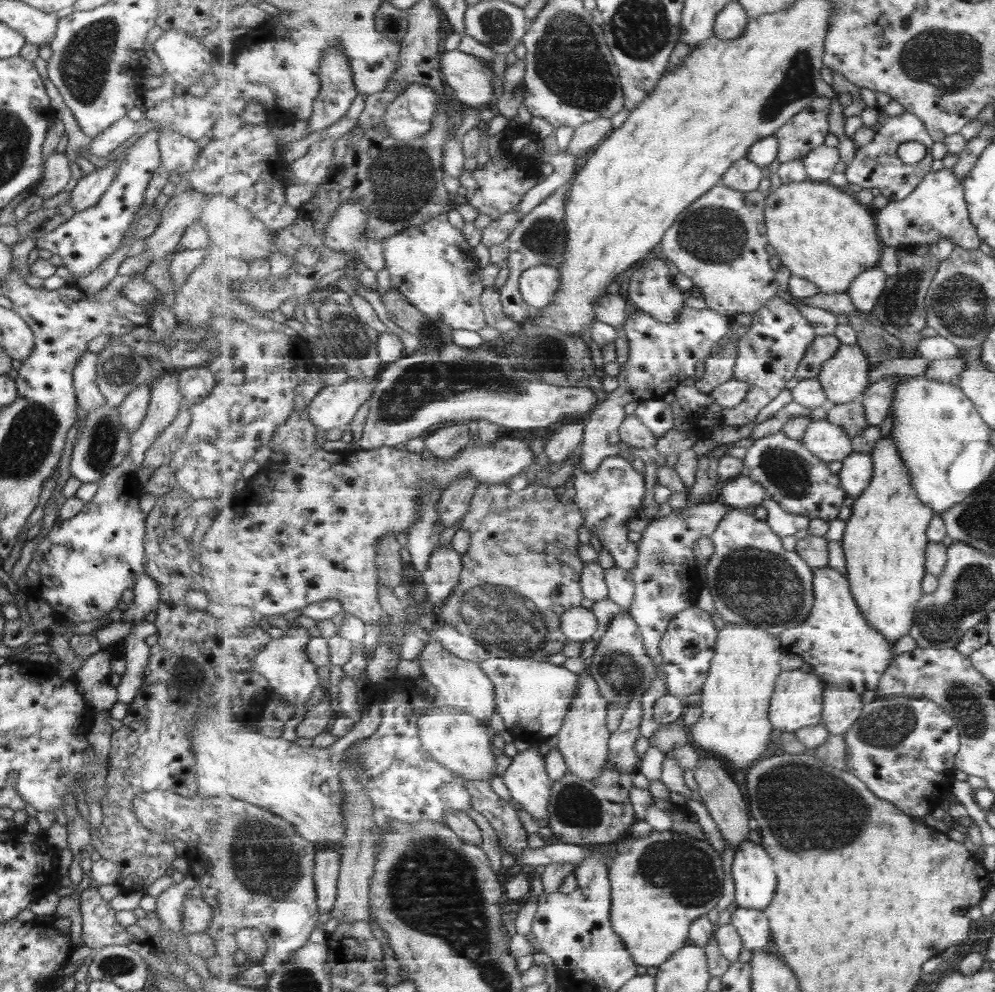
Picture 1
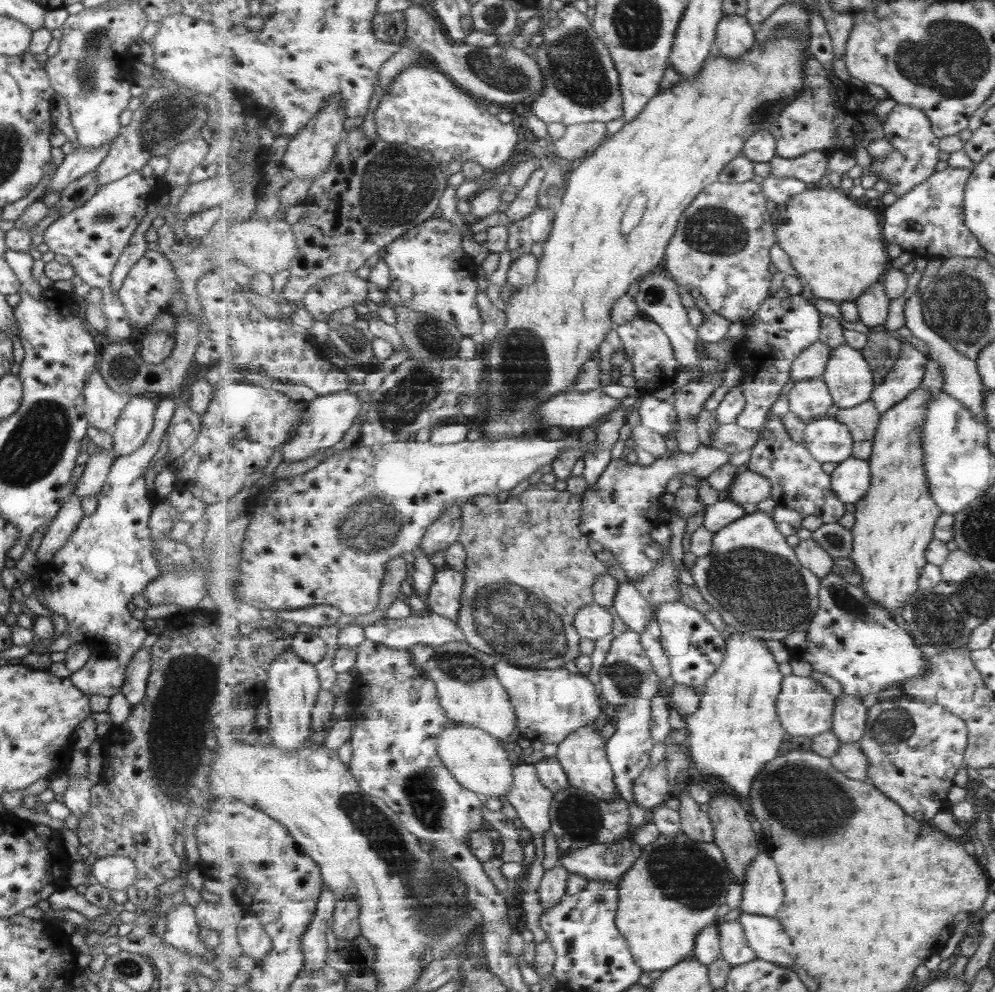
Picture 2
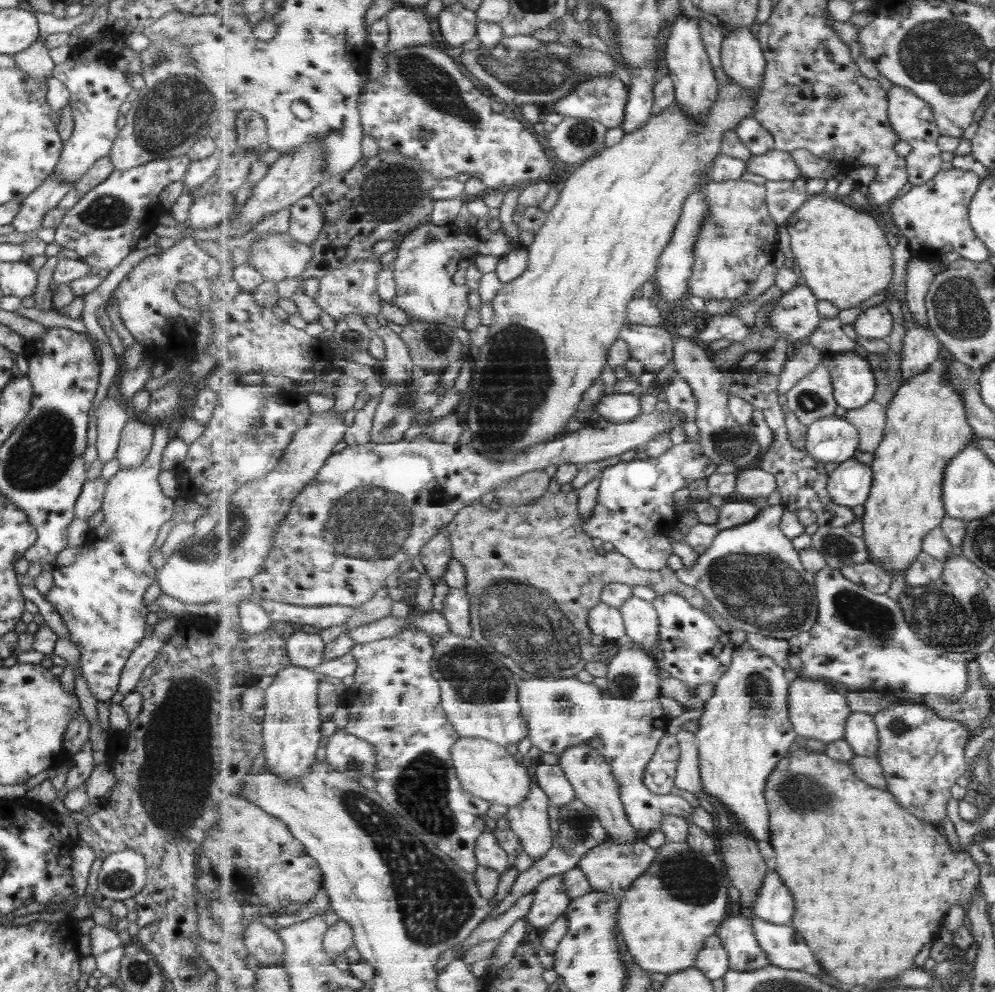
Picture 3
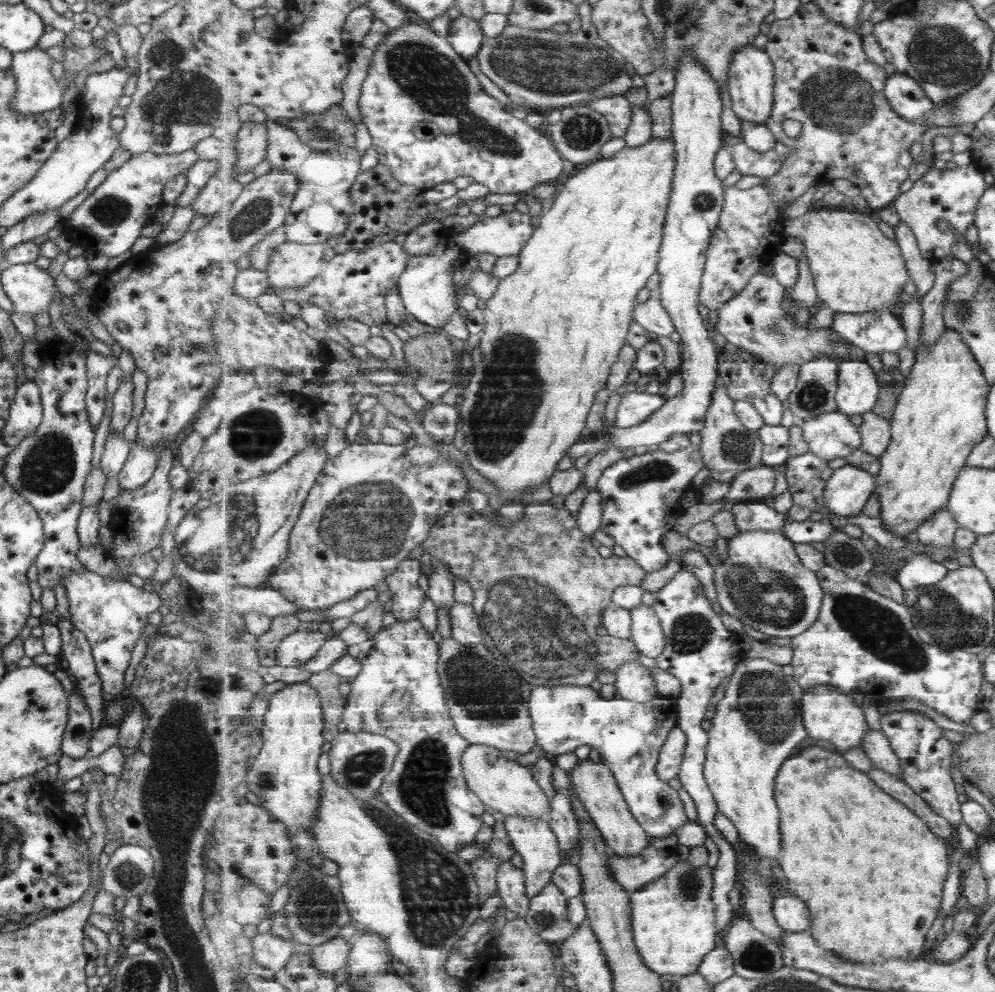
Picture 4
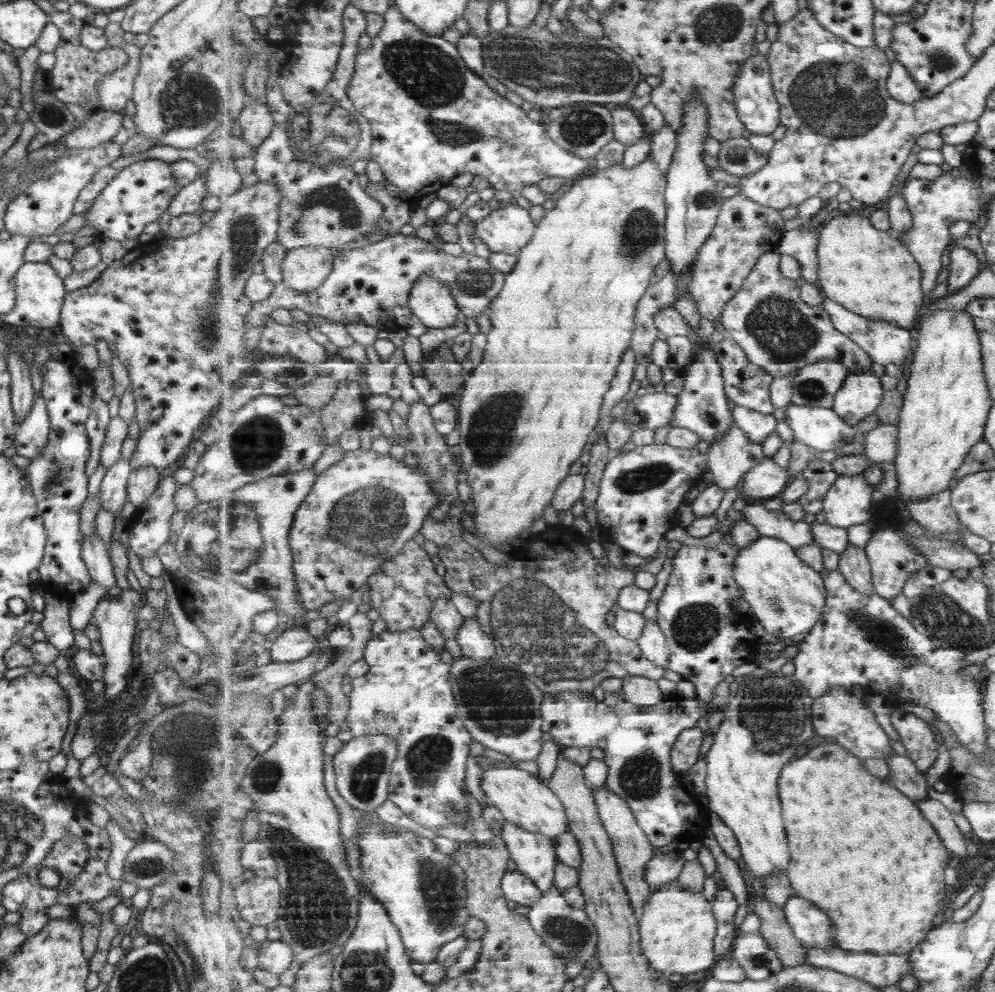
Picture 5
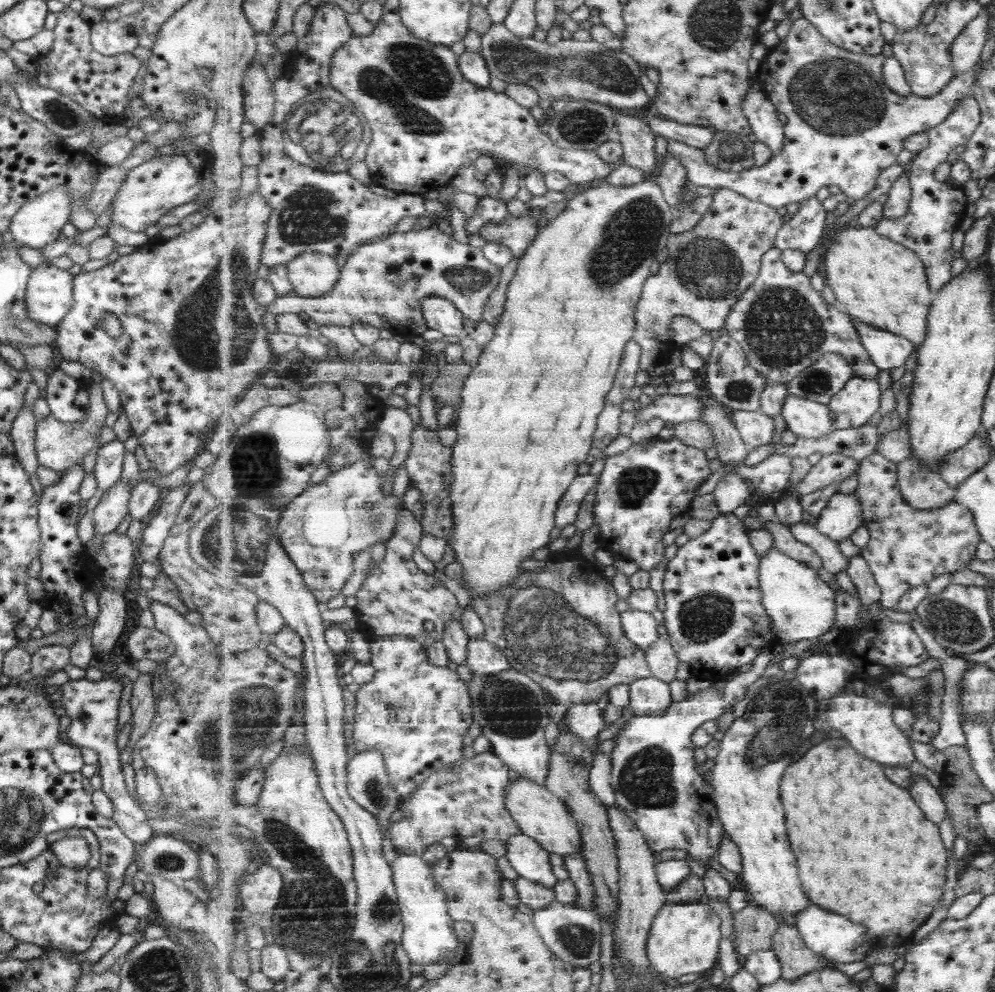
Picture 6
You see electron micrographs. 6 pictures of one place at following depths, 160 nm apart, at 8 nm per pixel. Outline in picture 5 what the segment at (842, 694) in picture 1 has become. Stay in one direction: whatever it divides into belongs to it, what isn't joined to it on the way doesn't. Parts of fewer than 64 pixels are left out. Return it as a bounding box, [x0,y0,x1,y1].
[885,753,935,802]

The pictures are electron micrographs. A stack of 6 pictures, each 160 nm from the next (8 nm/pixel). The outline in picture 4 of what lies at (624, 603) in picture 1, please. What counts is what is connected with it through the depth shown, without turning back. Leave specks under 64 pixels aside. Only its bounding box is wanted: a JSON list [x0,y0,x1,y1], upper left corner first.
[630,604,666,658]

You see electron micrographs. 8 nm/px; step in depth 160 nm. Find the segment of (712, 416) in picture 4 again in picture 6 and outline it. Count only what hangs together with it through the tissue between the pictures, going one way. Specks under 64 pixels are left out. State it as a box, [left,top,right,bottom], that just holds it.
[712,472,753,514]

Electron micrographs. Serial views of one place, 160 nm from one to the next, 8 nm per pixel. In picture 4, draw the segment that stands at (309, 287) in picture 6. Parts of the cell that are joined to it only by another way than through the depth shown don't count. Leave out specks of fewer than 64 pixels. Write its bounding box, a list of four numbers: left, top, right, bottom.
[267,241,326,288]

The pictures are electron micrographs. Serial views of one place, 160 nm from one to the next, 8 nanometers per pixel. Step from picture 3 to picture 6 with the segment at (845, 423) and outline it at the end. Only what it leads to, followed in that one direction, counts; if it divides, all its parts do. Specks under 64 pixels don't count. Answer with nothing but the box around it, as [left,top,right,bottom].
[782,394,834,438]

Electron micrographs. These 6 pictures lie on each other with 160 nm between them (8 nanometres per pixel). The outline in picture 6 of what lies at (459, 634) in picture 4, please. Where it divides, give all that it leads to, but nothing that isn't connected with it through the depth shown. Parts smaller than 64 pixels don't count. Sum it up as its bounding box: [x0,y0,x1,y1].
[467,639,514,676]

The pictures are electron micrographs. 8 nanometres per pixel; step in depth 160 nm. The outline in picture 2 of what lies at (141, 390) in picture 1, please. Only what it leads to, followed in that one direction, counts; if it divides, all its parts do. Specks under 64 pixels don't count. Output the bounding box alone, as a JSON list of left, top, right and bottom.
[110,395,156,458]

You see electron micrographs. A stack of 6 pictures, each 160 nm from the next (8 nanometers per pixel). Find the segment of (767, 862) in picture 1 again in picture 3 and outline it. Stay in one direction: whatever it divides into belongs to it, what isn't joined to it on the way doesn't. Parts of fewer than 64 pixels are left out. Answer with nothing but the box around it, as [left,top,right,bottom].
[752,871,796,925]

